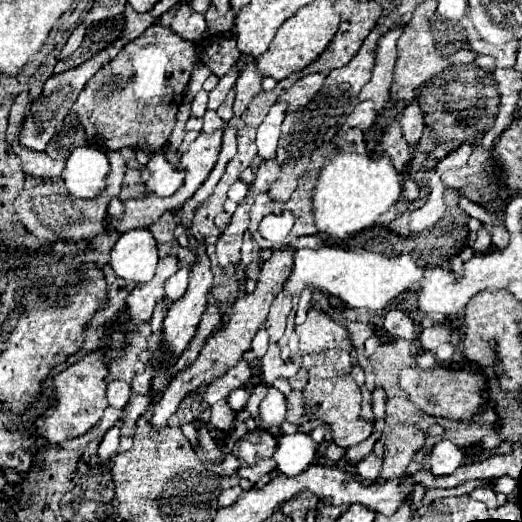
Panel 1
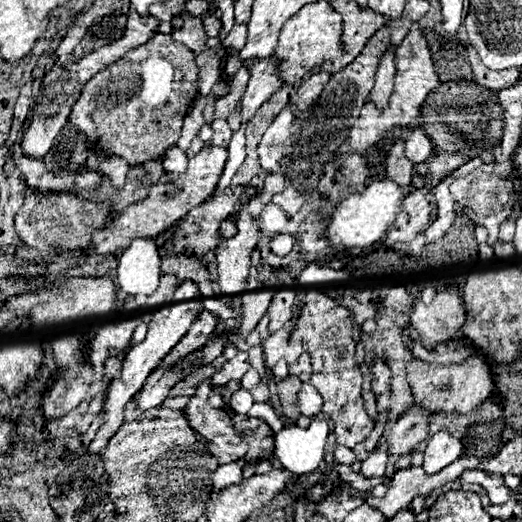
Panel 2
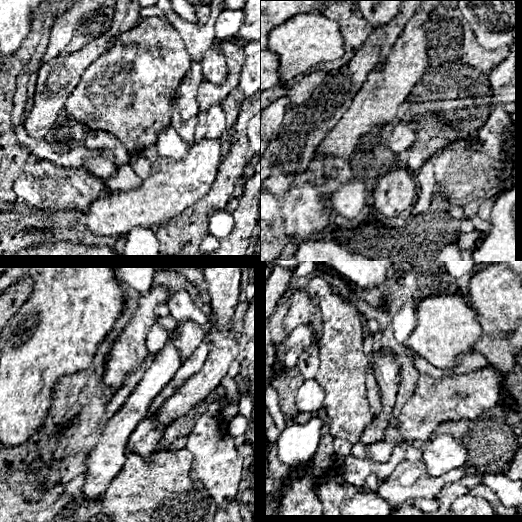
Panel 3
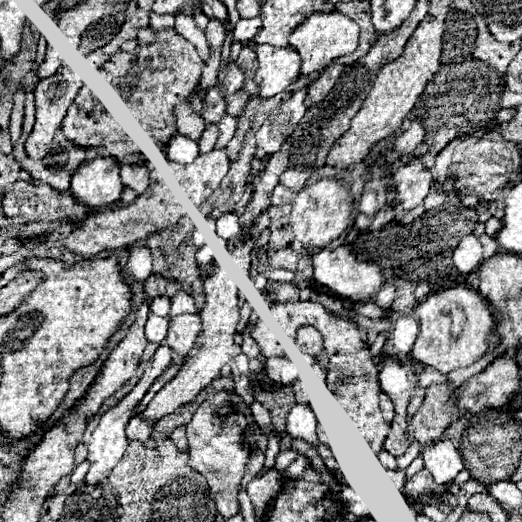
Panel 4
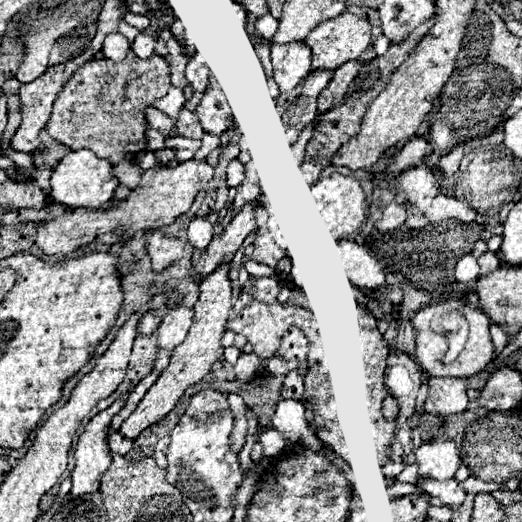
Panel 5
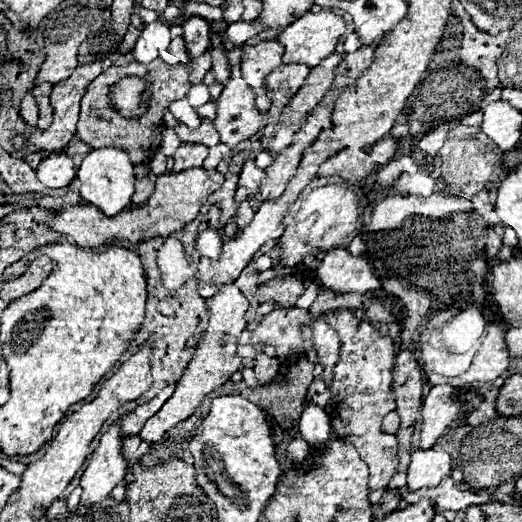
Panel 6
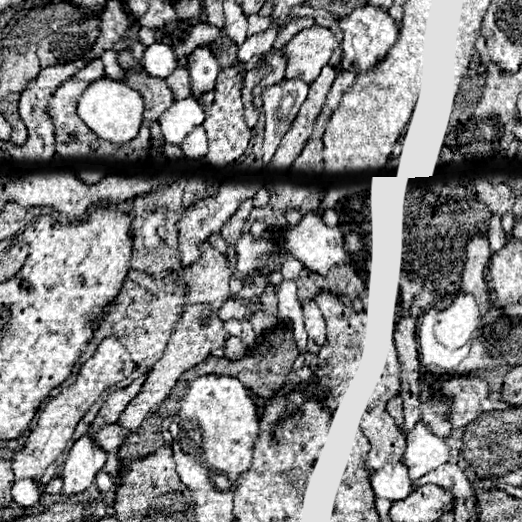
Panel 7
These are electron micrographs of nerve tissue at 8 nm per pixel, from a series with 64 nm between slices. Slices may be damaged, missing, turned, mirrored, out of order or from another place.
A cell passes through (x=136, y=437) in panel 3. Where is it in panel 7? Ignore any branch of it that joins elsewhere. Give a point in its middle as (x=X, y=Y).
(x=109, y=437)

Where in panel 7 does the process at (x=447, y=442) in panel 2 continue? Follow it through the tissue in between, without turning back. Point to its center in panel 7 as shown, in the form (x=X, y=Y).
(x=425, y=452)

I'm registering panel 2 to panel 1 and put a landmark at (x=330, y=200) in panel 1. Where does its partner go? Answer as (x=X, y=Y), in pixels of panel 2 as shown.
(x=338, y=221)

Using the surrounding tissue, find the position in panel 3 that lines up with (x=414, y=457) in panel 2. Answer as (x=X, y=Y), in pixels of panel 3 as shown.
(x=417, y=453)

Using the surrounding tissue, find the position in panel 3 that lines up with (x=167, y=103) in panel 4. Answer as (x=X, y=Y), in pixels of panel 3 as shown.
(x=156, y=97)

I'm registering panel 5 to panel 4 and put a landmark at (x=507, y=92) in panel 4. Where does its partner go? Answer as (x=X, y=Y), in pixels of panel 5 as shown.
(x=520, y=95)

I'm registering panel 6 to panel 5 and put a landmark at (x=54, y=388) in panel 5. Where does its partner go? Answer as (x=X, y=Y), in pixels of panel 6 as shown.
(x=82, y=382)

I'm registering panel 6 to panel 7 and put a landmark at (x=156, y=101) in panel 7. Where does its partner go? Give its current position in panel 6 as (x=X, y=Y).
(x=169, y=85)

